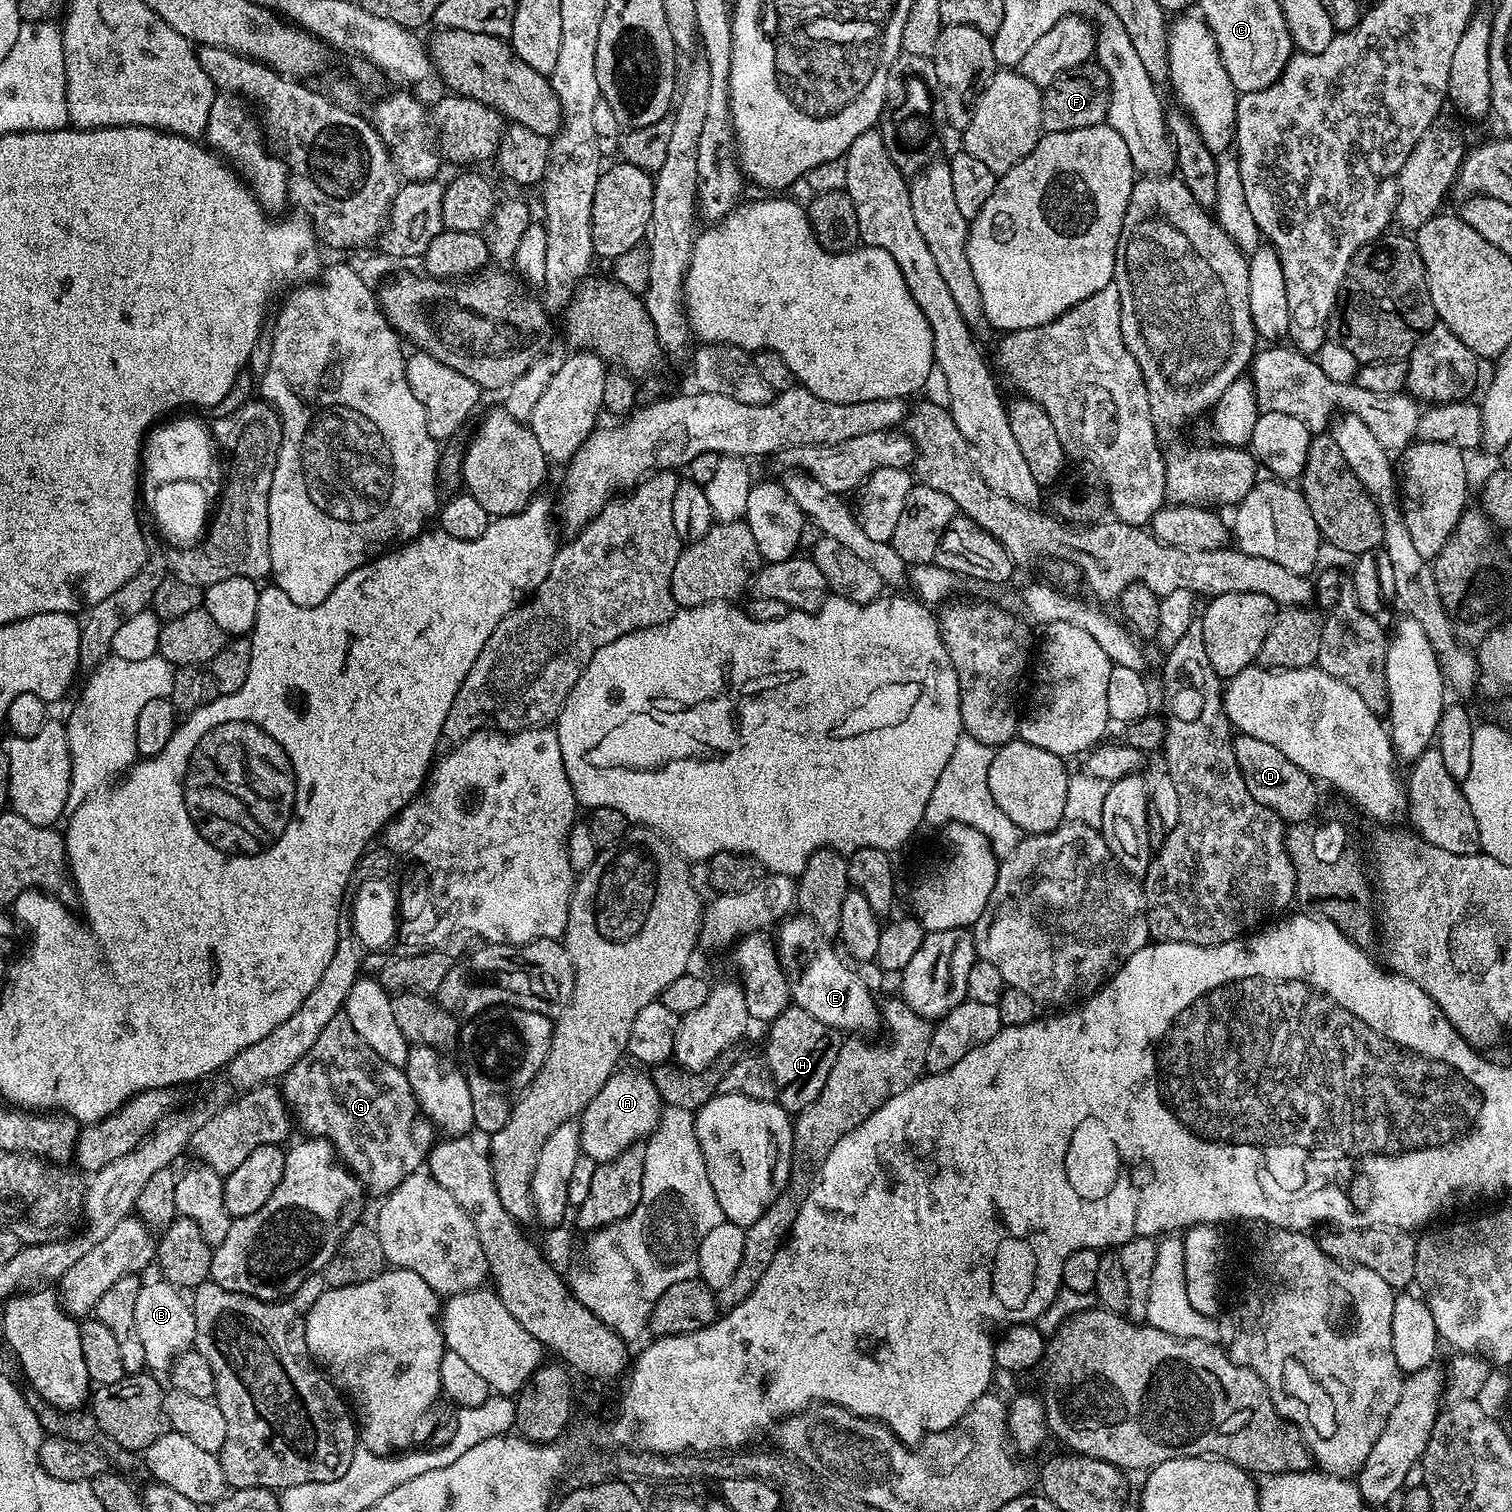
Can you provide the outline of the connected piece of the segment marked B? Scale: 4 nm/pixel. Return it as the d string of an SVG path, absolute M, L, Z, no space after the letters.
M155 1279L149 1284L148 1281L141 1283L138 1303L134 1306L134 1326L138 1326L138 1335L146 1353L147 1367L153 1373L161 1374L160 1372L167 1373L174 1361L195 1345L196 1327L192 1306L185 1293L168 1280Z

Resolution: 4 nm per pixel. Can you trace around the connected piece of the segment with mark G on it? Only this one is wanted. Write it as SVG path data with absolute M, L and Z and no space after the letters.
M342 1010L337 1016L330 1018L330 1022L326 1022L325 1028L322 1029L322 1034L318 1034L318 1042L314 1042L314 1046L310 1046L310 1050L306 1050L306 1054L302 1054L302 1058L298 1058L298 1062L294 1062L294 1066L290 1066L288 1073L282 1077L282 1091L284 1093L284 1101L287 1102L299 1131L301 1128L304 1134L307 1134L309 1137L328 1141L332 1145L333 1150L335 1150L336 1155L340 1157L341 1164L364 1185L371 1195L373 1192L377 1198L387 1196L406 1178L410 1178L416 1172L421 1171L425 1167L433 1144L437 1143L438 1140L436 1129L433 1128L424 1111L418 1106L418 1102L414 1098L414 1090L410 1090L410 1082L406 1078L404 1069L386 1062L386 1058L378 1058L378 1054L374 1054L374 1050L361 1038L358 1030L354 1030L354 1026L348 1020L348 1015Z

